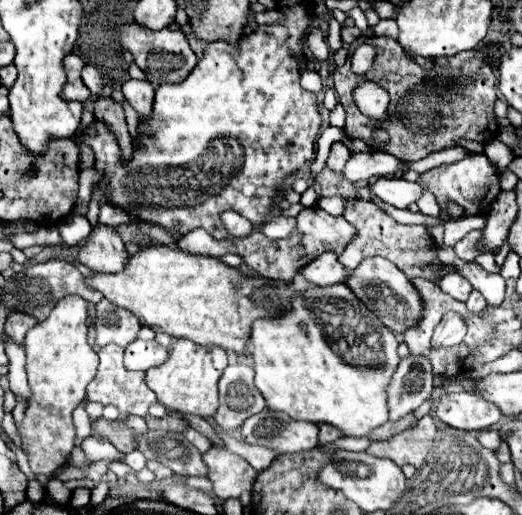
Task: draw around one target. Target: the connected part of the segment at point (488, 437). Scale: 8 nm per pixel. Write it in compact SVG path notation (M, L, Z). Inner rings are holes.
M483 430L477 440L479 440L485 448L491 448L491 450L499 448L499 444L501 444L501 436L499 436L497 430Z

